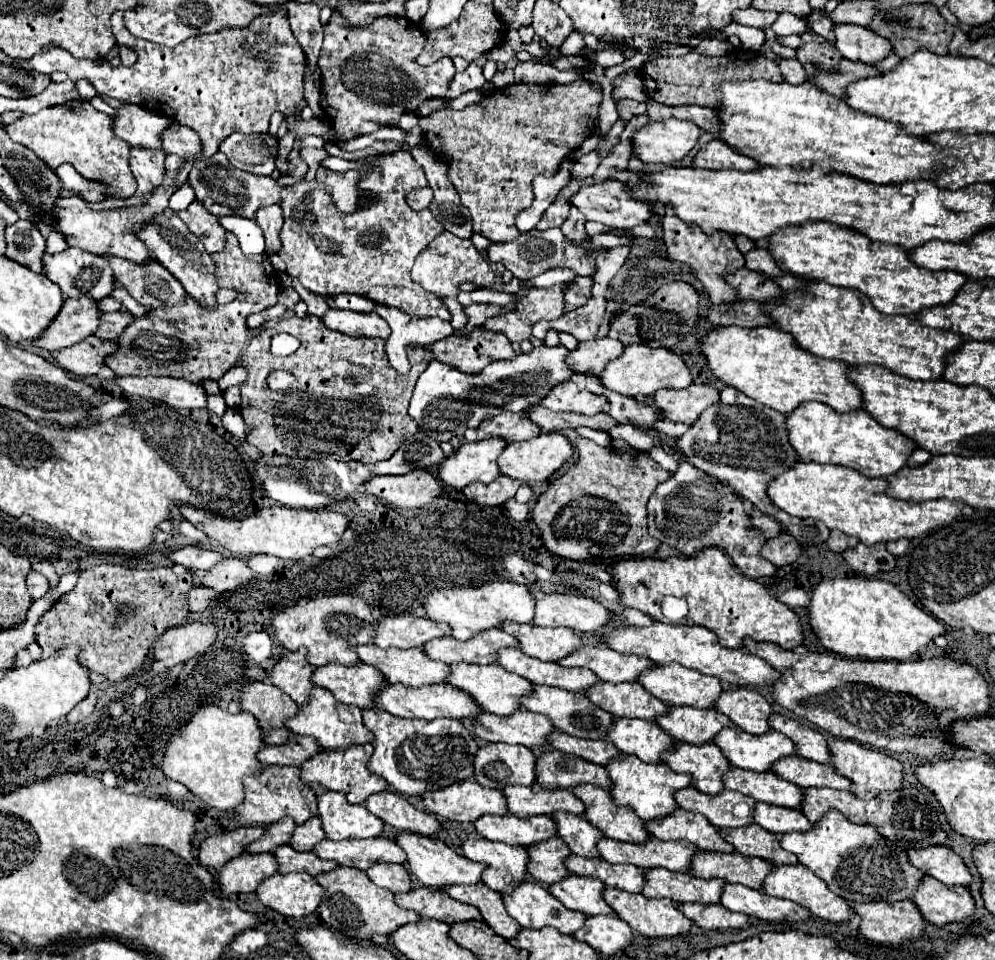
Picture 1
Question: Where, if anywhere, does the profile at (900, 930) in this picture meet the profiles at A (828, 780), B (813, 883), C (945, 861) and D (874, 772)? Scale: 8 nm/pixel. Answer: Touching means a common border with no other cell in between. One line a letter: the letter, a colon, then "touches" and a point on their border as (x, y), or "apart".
A: apart
B: touches (852, 907)
C: apart
D: apart

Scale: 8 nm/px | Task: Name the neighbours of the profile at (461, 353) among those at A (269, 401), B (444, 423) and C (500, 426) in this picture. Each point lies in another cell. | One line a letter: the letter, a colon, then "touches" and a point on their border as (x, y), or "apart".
A: touches (428, 352)
B: touches (475, 372)
C: apart

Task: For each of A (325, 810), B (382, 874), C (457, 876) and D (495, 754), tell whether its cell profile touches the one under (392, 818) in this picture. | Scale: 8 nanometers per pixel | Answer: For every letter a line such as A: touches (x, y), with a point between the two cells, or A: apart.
A: touches (374, 814)
B: apart
C: touches (419, 834)
D: apart

